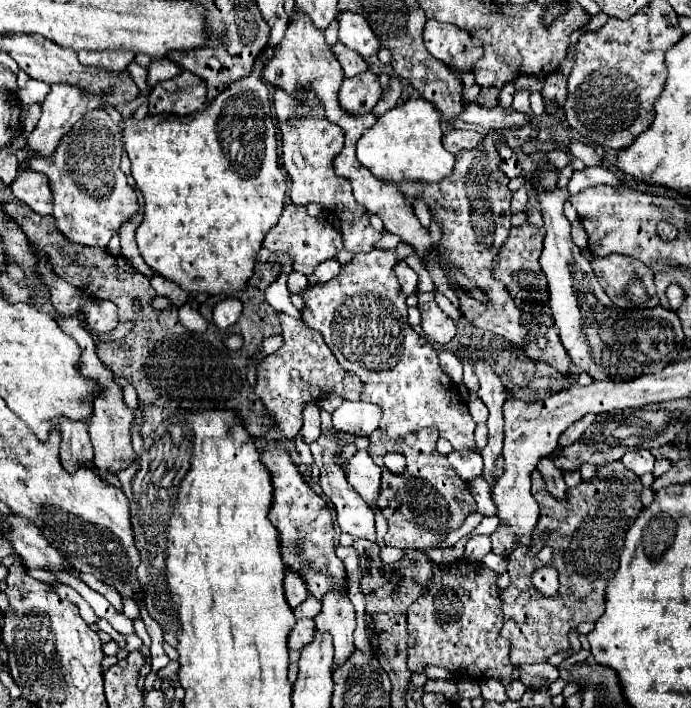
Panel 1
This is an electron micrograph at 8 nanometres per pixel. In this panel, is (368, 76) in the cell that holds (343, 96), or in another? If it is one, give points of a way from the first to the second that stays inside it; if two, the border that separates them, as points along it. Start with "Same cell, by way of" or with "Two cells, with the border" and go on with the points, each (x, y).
Same cell, by way of (355, 97)

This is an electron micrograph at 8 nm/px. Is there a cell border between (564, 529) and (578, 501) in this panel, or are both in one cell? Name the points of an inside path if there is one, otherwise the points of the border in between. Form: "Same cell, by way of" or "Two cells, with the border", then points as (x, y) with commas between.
Same cell, by way of (570, 529)

